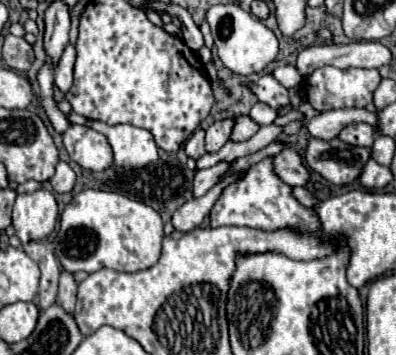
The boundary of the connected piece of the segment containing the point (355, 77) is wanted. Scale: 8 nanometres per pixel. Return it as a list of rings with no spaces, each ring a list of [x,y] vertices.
[[[324,66],[314,70],[314,74],[306,78],[304,86],[306,86],[308,102],[318,112],[326,112],[332,108],[364,108],[368,102],[372,102],[372,94],[378,84],[380,84],[378,70],[364,70],[364,68],[340,70],[334,66]]]

